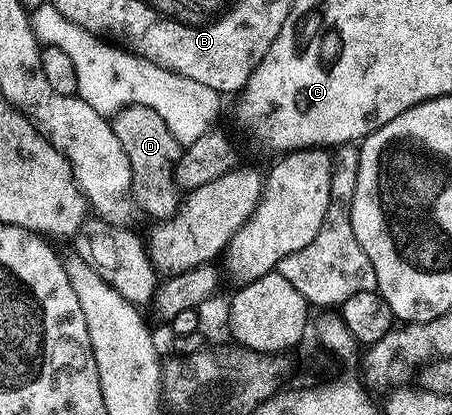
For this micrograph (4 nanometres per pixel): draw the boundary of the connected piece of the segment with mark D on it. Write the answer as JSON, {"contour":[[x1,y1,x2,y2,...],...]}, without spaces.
{"contour":[[125,106,116,111,111,124,118,136,118,144,122,144,122,152,126,152,126,160,130,160,131,201,136,201,152,220,169,217,178,203,178,189,173,182,173,172,182,153,180,141,174,132,170,132,170,128,166,128,166,120,162,120,162,116,158,116,158,112,149,106]]}

